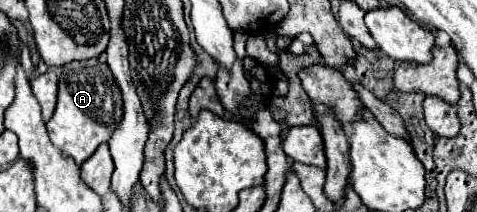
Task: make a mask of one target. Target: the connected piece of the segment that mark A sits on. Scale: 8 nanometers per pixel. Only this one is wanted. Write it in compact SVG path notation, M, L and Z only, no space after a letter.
M106 57L88 61L74 61L64 65L58 89L58 105L52 119L46 123L50 141L74 157L76 165L82 165L100 143L106 143L112 131L122 121L122 95L112 71L106 65Z

